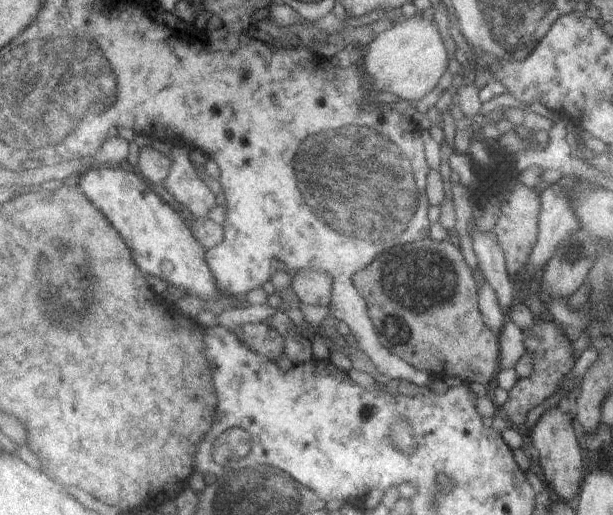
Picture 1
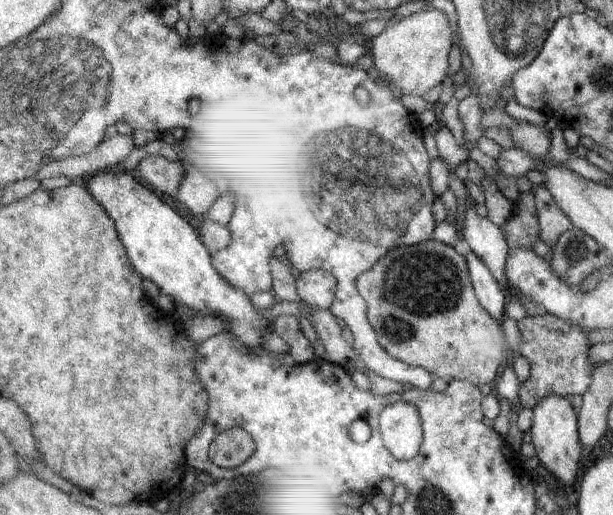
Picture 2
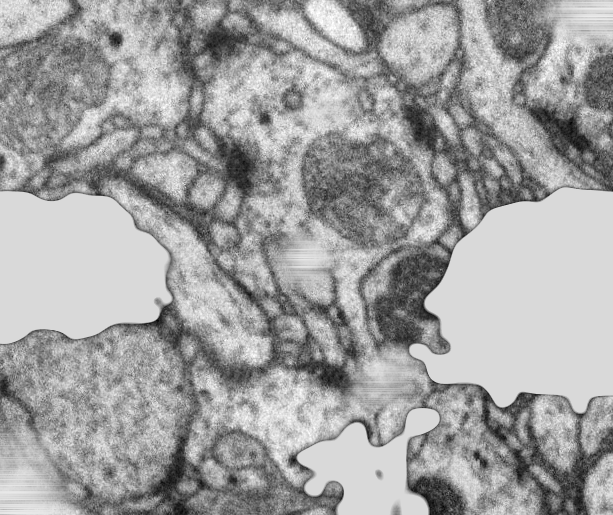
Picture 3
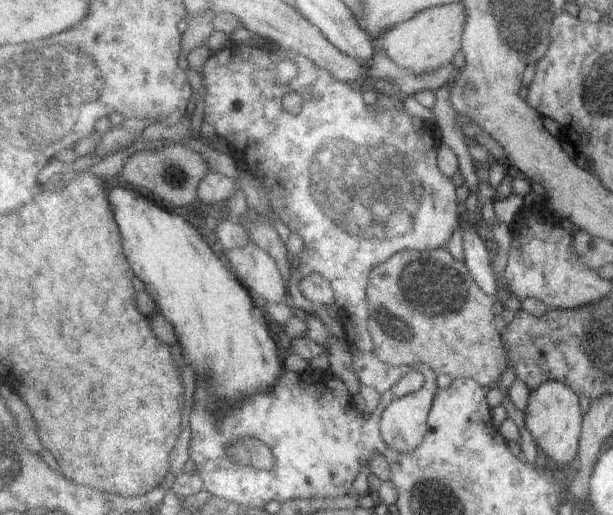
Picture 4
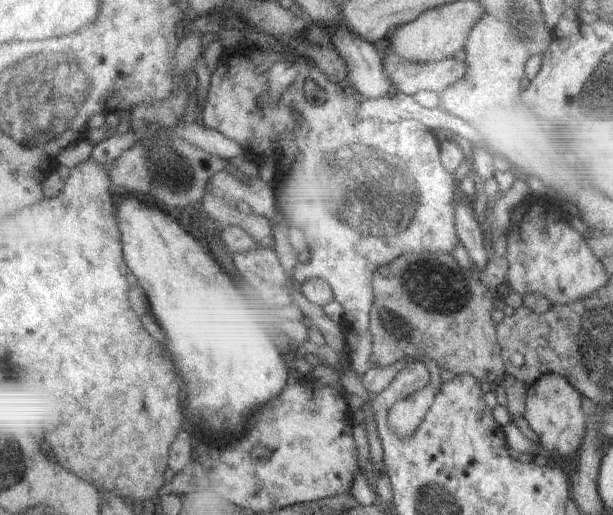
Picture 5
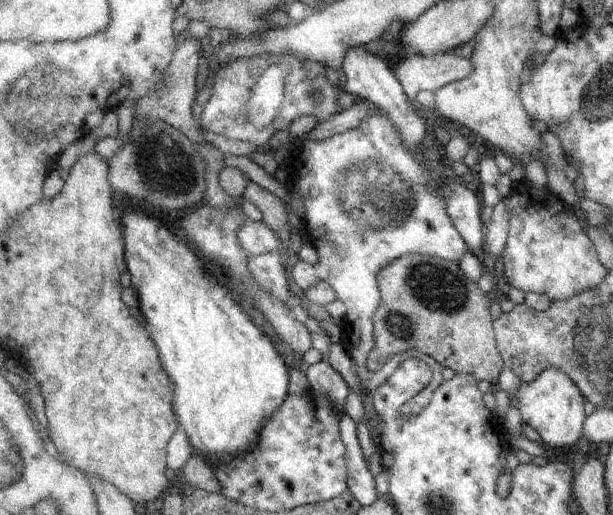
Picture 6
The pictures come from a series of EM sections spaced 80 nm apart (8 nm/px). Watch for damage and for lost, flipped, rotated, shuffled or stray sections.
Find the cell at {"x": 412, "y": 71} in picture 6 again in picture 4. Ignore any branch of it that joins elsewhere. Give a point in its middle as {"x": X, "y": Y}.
{"x": 265, "y": 14}

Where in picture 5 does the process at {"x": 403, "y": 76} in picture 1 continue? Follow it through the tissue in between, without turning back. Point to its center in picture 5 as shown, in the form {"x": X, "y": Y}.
{"x": 439, "y": 33}

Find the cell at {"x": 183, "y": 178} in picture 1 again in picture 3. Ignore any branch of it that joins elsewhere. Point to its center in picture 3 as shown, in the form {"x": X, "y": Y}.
{"x": 206, "y": 192}

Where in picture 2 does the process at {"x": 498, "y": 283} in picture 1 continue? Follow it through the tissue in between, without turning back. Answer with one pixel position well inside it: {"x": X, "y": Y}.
{"x": 488, "y": 241}

